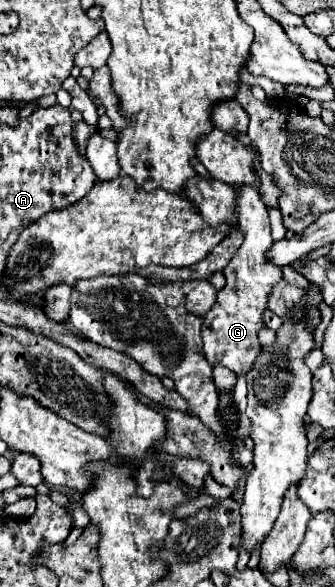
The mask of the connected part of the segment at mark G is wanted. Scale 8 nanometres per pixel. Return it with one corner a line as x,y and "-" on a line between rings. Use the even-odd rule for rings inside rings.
242,185
242,191
236,197
236,207
238,229
244,233
244,243
236,257
232,257
232,261
224,269
226,285
218,291
216,303
204,317
202,343
204,355
212,367
220,363
234,375
244,375
248,373
248,369
252,369
256,357
260,357
262,353
258,333
260,329
266,329
262,317
264,311
268,311
268,293
280,283
282,269
278,265
272,265
272,261
266,261
264,257
264,253
268,253
268,247
272,247
274,241
270,237
268,209
262,203
258,191
254,187

